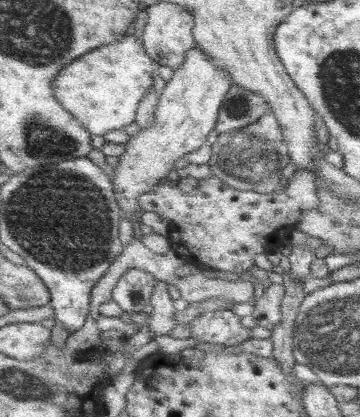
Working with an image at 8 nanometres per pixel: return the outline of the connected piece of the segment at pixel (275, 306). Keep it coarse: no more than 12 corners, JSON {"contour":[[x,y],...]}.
{"contour":[[271,283],[252,306],[258,327],[271,332],[283,317],[283,284]]}

